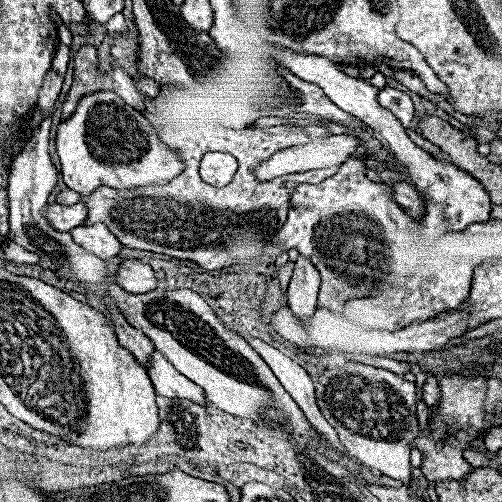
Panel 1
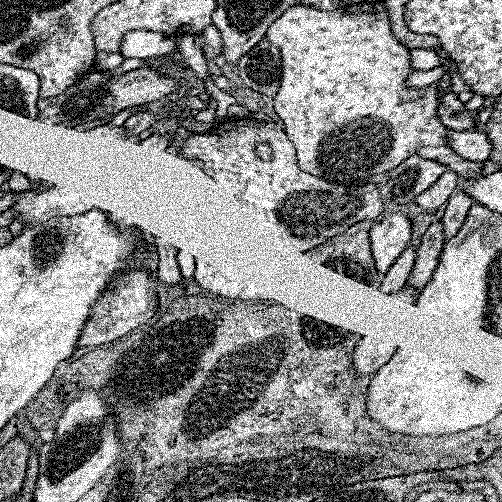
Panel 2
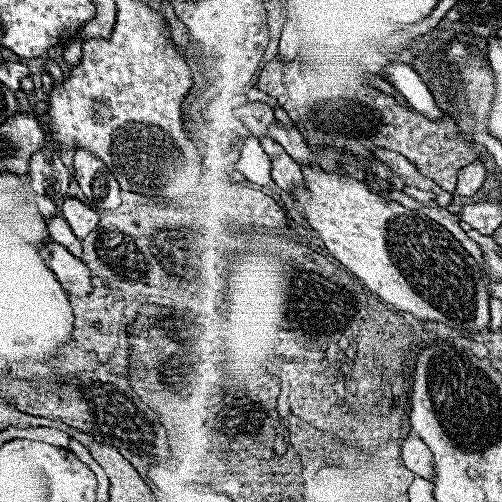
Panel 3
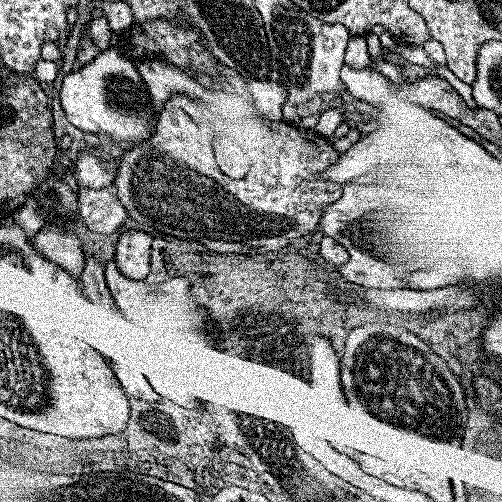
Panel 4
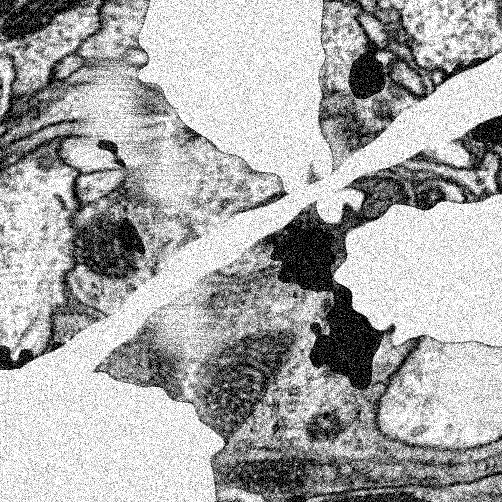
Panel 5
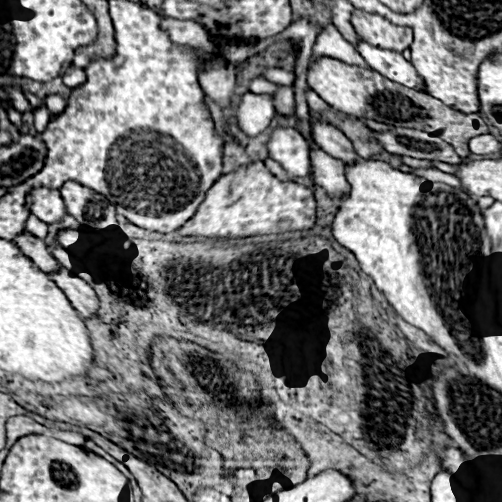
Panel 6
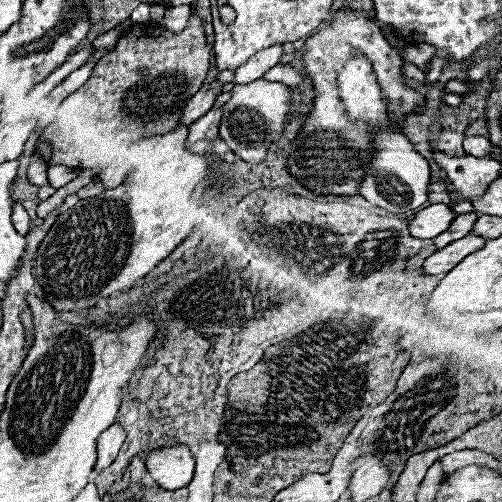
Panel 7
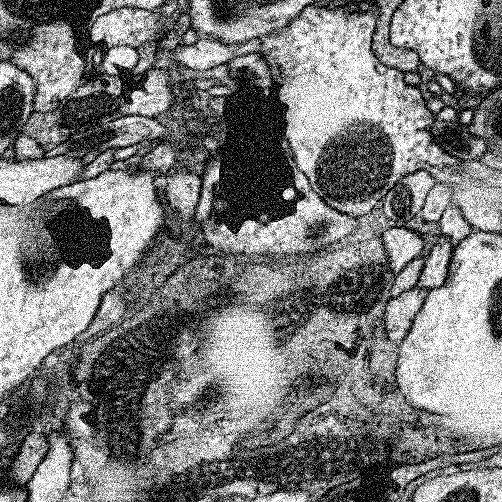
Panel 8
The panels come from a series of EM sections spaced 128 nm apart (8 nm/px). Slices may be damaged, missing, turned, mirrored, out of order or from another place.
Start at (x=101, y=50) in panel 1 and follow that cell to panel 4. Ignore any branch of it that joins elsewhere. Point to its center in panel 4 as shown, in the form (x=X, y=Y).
(x=101, y=34)

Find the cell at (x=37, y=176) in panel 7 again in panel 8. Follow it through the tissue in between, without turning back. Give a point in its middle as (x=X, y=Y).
(x=27, y=150)

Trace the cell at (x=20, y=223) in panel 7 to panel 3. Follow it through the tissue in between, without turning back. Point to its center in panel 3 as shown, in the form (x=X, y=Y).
(x=484, y=216)

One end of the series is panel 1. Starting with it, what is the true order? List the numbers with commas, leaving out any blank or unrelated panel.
1, 4, 5, 2, 8, 6, 3, 7

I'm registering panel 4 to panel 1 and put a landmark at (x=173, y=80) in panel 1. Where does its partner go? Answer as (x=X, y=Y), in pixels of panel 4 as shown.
(x=190, y=33)

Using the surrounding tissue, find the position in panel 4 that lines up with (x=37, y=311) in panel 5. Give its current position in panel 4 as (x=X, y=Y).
(x=481, y=314)

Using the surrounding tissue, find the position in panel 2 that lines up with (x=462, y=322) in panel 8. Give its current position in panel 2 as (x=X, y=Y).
(x=468, y=301)

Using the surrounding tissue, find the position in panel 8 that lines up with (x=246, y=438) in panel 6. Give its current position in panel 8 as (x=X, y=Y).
(x=270, y=430)

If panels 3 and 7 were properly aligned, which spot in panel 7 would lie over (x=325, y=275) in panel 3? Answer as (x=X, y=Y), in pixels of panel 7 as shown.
(x=193, y=271)

